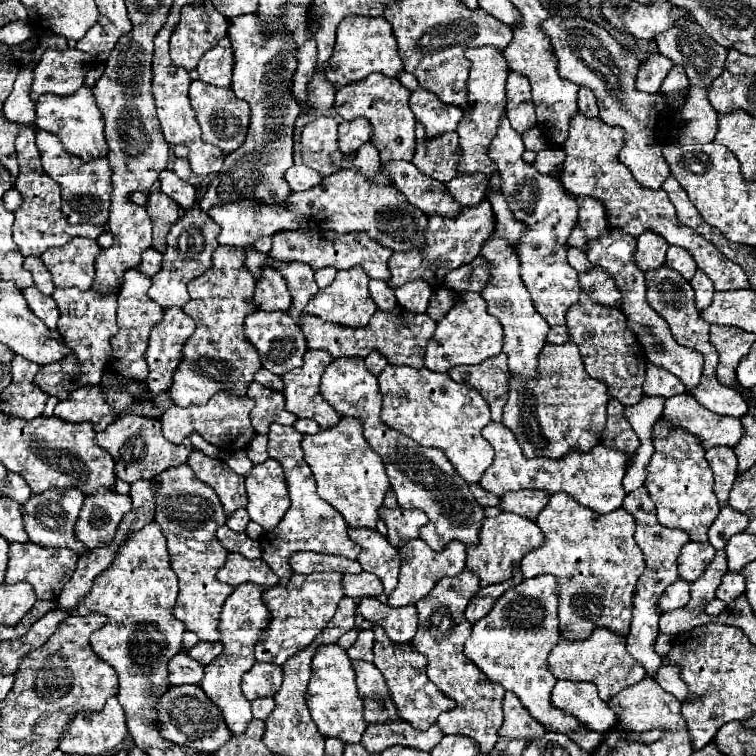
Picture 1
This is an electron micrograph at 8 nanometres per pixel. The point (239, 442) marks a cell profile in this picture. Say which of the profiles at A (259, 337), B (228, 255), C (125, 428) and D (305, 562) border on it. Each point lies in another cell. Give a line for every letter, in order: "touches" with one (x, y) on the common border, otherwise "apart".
A: apart
B: touches (210, 398)
C: touches (168, 438)
D: apart

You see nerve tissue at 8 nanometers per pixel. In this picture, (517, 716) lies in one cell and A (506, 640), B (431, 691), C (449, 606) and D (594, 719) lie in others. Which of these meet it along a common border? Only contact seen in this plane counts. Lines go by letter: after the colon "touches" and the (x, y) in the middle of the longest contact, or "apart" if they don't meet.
A: touches (527, 709)
B: apart
C: touches (502, 713)
D: apart

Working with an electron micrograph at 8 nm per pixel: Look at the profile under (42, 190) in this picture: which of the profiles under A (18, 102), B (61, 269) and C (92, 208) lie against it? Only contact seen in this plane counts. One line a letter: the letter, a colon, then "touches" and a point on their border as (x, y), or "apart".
A: touches (28, 126)
B: touches (68, 242)
C: touches (60, 188)

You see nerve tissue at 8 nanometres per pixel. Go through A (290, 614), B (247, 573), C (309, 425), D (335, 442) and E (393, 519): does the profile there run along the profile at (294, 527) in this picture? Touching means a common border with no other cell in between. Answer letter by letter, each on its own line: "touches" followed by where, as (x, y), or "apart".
A: touches (288, 580)
B: touches (272, 569)
C: touches (297, 430)
D: touches (316, 486)
E: apart

